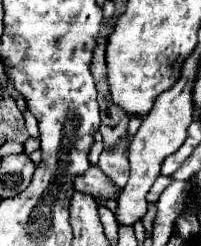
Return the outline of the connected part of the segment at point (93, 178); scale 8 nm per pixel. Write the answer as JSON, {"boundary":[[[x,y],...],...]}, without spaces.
{"boundary":[[[92,165],[84,175],[76,177],[74,179],[74,189],[84,193],[84,195],[90,195],[90,197],[96,197],[96,199],[118,199],[120,197],[120,187],[116,187],[108,175],[104,175],[100,171],[98,165]]]}

